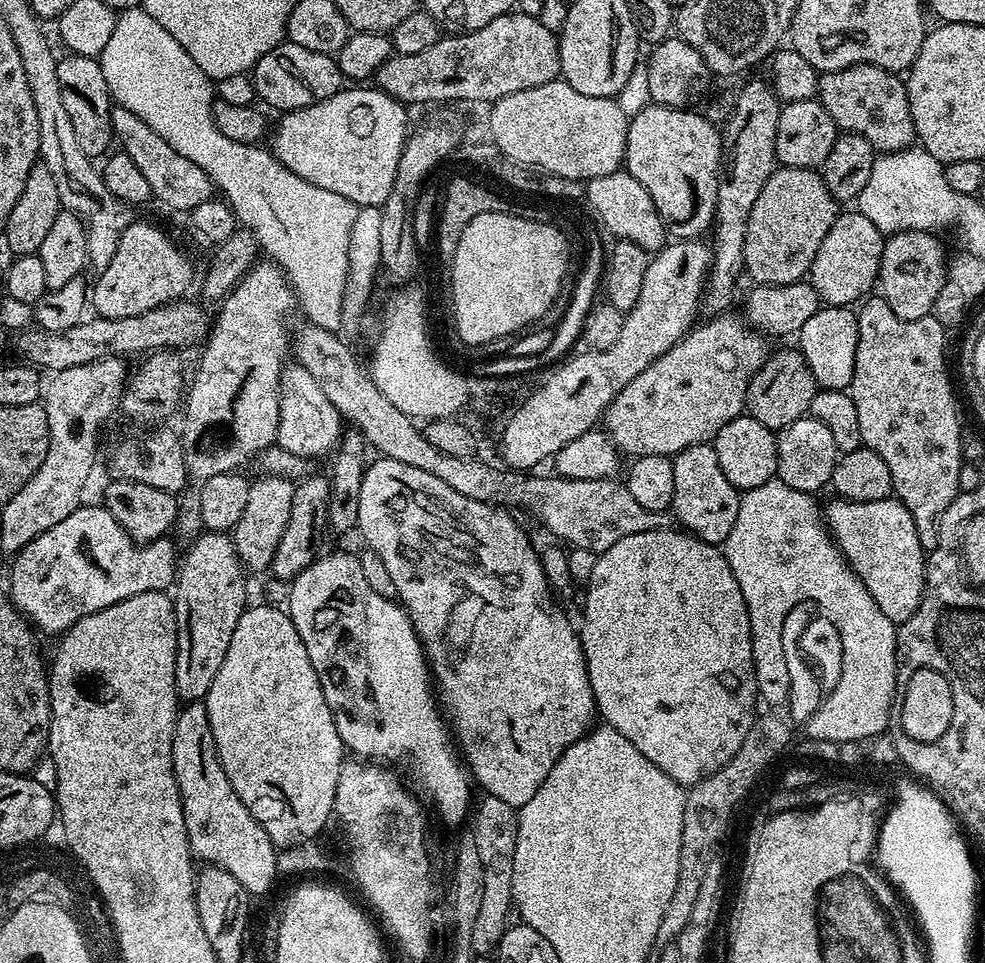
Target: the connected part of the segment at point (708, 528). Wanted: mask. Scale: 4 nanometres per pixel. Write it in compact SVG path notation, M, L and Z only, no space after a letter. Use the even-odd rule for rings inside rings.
M711 443L695 444L676 453L671 457L671 462L674 466L671 515L681 529L699 540L705 540L707 544L723 545L734 526L734 518L738 518L741 493L726 479L726 474L722 474L722 466L718 466L718 454Z

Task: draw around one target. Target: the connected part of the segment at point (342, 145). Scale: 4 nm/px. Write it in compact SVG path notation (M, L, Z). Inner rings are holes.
M344 86L330 98L326 98L322 102L314 102L314 106L306 106L293 112L283 113L279 117L280 125L277 126L276 133L274 133L275 128L271 133L271 136L273 136L272 144L270 143L270 151L272 155L279 158L282 166L294 170L294 174L298 174L298 178L306 178L306 182L314 182L314 186L322 186L322 190L330 190L334 194L342 194L342 198L346 198L350 203L360 208L380 208L386 202L386 198L394 186L394 174L398 174L398 162L402 158L404 141L408 139L408 133L410 131L408 112L409 109L401 104L399 100L395 100L390 94L381 92L375 86Z

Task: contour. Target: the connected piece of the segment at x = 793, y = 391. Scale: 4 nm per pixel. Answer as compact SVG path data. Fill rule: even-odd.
M792 346L782 349L781 352L773 351L768 361L753 374L744 406L747 415L762 422L762 426L779 430L809 415L808 407L817 390L816 379L814 374L810 374L806 358L799 347Z

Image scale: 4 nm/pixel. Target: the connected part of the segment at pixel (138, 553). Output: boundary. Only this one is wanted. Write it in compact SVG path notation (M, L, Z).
M81 504L69 517L58 522L57 526L38 534L38 538L34 538L15 553L13 560L16 561L12 564L6 591L12 598L13 606L24 613L25 620L37 633L45 632L46 635L56 638L67 632L68 628L74 626L74 622L78 622L83 616L129 600L134 594L171 589L177 581L178 571L175 547L177 548L177 545L168 538L137 543L130 534L126 534L126 530L122 529L108 508L102 504Z

